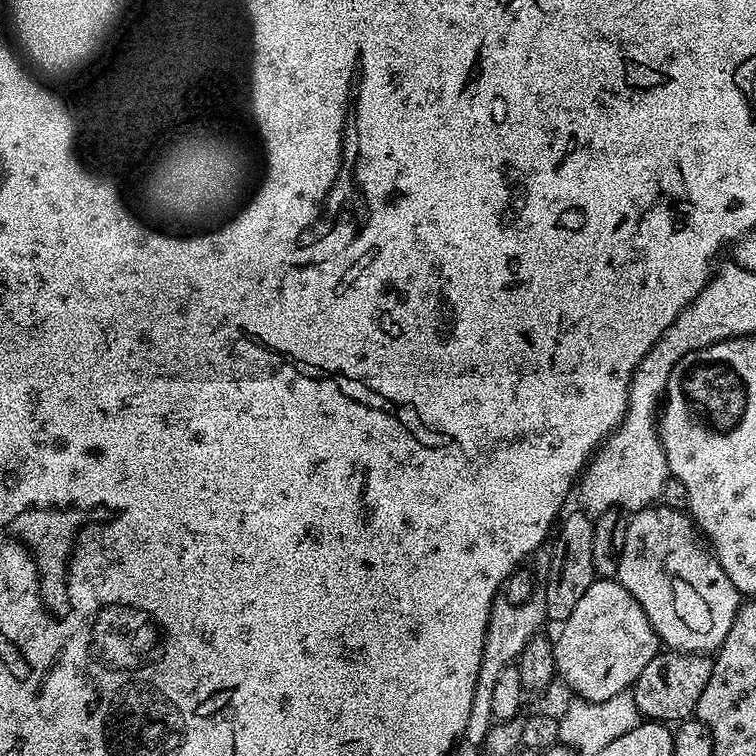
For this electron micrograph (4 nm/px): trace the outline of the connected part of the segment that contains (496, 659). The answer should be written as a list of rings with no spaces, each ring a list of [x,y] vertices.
[[[498,598],[492,604],[490,622],[487,623],[487,634],[484,636],[482,664],[479,667],[478,682],[475,684],[473,705],[470,706],[470,719],[466,722],[466,730],[462,737],[463,741],[470,746],[481,747],[494,724],[491,709],[491,692],[494,690],[498,675],[502,674],[502,670],[506,666],[515,663],[529,638],[537,635],[543,629],[541,628],[541,617],[539,615],[537,615],[538,617],[533,616],[533,614],[520,616],[517,612],[511,611],[511,604],[512,602],[509,599],[504,600],[504,598]]]

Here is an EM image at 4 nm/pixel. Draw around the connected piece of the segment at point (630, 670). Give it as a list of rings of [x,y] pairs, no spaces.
[[[615,578],[593,580],[590,590],[582,594],[570,618],[563,620],[559,628],[552,650],[556,675],[576,691],[573,693],[579,699],[590,702],[606,702],[606,698],[629,691],[638,674],[646,670],[646,662],[662,648],[642,606],[638,606],[636,599]]]

